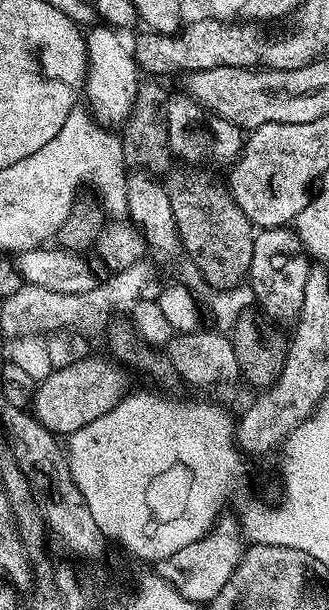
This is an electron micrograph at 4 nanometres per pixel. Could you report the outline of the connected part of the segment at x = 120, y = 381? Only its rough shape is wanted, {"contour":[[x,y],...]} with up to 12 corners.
{"contour":[[89,356],[32,394],[38,424],[69,436],[127,397],[125,372]]}

